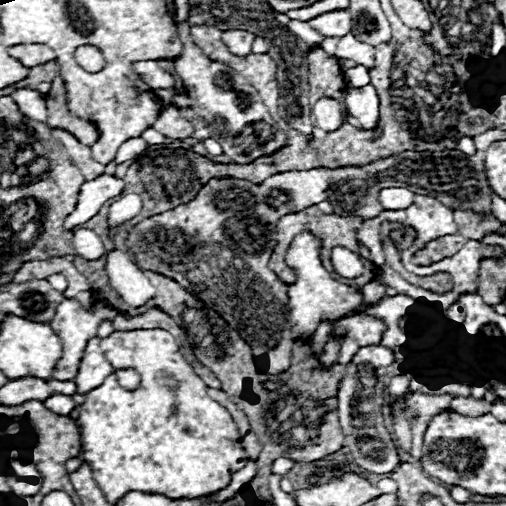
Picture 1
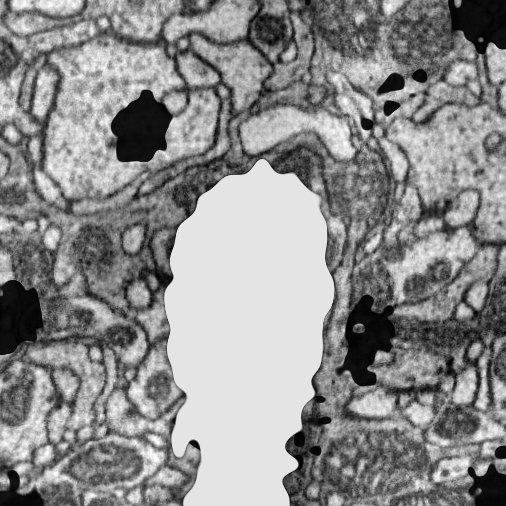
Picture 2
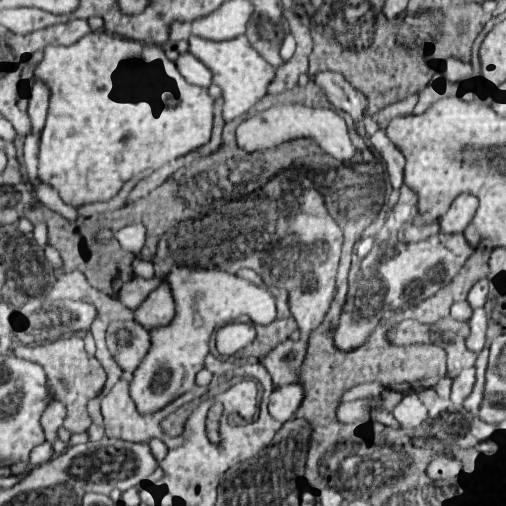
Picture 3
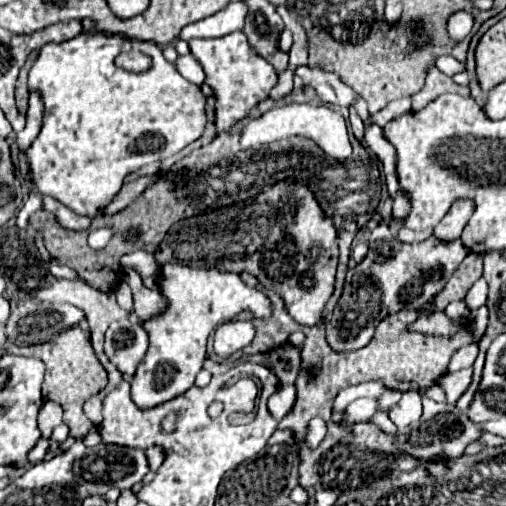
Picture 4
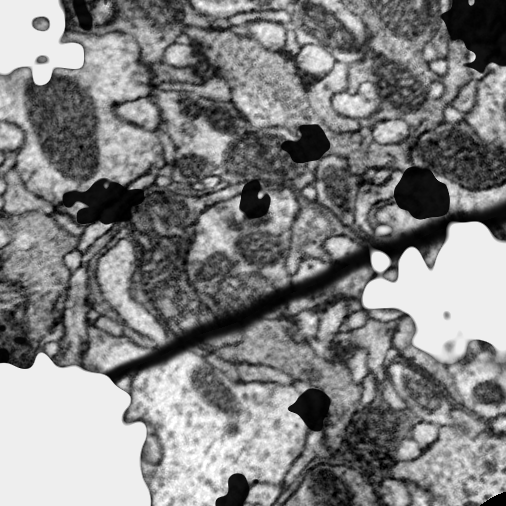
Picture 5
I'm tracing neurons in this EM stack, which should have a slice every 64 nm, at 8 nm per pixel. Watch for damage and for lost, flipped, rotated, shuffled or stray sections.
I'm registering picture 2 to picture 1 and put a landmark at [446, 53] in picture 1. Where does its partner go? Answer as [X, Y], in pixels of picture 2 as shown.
[411, 491]

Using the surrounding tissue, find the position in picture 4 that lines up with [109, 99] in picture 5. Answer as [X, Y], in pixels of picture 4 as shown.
[472, 211]

